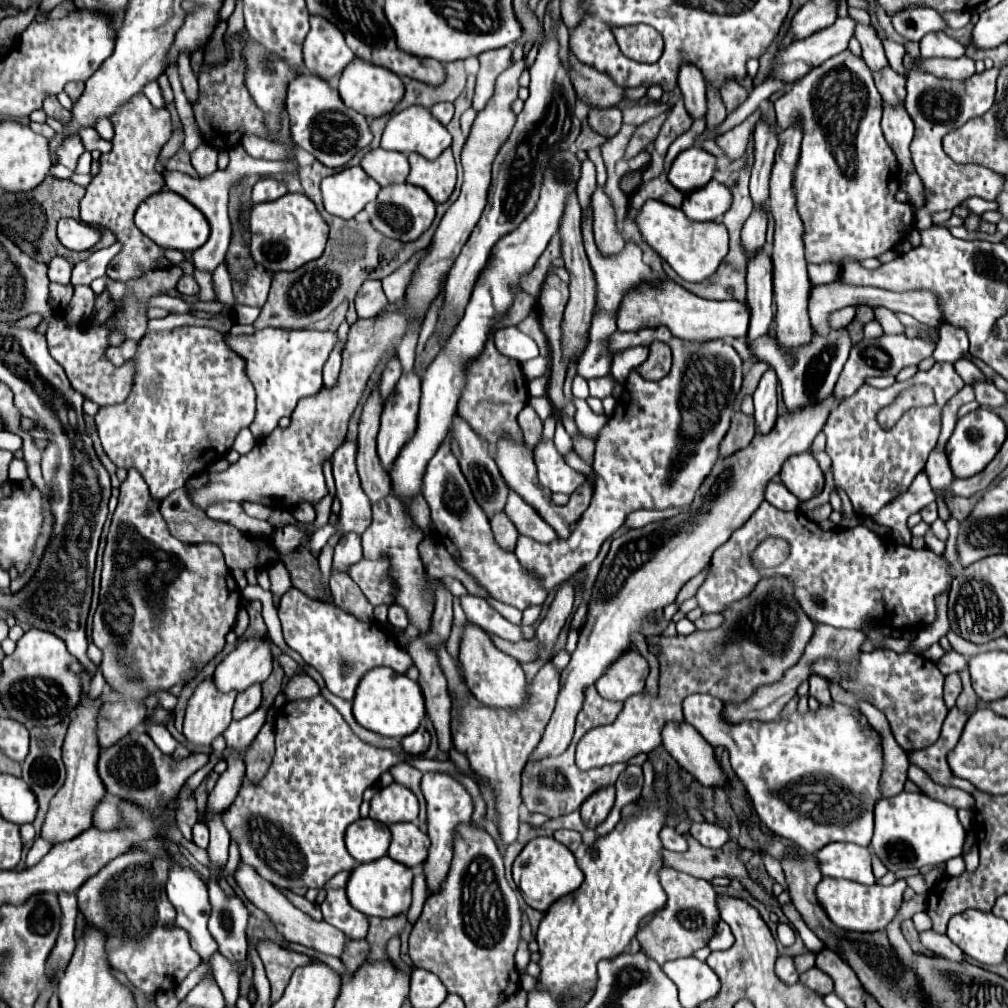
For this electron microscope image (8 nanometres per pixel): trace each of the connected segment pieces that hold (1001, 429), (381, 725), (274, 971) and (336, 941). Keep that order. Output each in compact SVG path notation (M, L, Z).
M978 408L974 412L962 416L956 422L956 428L946 444L946 456L948 456L954 478L970 478L970 476L982 472L990 464L990 460L998 454L1004 440L1006 440L1006 426L1004 426L1002 418L998 414L994 414L992 410Z
M378 668L370 670L370 674L362 678L362 686L358 686L358 694L352 702L352 714L356 722L366 730L388 738L404 738L420 726L422 718L426 716L426 708L418 682L404 674L394 674L390 668Z
M260 940L258 942L258 954L264 962L266 976L268 976L270 986L272 986L272 994L270 994L272 1004L282 996L292 972L298 966L306 966L306 962L310 962L310 956L304 956L298 952L288 952L272 940Z
M238 864L236 872L234 872L234 878L238 882L238 886L244 890L246 898L256 906L260 908L262 912L268 914L268 918L274 922L276 930L290 942L298 942L298 944L304 944L304 946L310 946L310 948L316 948L320 952L326 952L326 954L332 954L332 956L340 956L342 950L344 950L344 942L346 942L346 936L336 930L334 926L330 926L328 922L316 922L312 918L308 918L308 914L304 914L302 910L294 908L292 902L270 882L266 882L258 872L252 870L252 866L246 866L246 864Z

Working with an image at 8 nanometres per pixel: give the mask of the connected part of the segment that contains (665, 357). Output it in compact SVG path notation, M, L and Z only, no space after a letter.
M652 344L648 350L650 352L646 362L642 362L634 370L646 380L660 380L670 372L670 362L672 362L670 348L666 344Z

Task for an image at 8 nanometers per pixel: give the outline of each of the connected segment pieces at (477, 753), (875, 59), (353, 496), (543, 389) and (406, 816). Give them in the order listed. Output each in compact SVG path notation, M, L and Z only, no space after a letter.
M438 644L436 654L438 654L438 664L448 680L448 694L452 698L454 748L468 758L470 768L474 770L474 774L478 774L478 778L486 778L486 782L494 782L494 786L498 786L498 810L502 810L502 822L496 822L496 826L500 842L504 846L510 846L516 840L519 830L519 808L522 804L520 774L534 746L538 746L542 730L546 728L546 722L554 712L560 670L556 670L550 662L538 670L534 680L528 682L530 702L526 702L522 710L494 710L474 700L474 694L466 688L466 684L460 678L454 658L446 652L446 644Z
M858 24L854 36L856 36L856 38L860 40L860 44L862 44L862 58L864 58L864 62L870 66L870 70L882 70L882 68L888 66L888 60L886 60L882 42L878 40L876 32L872 30L872 26L862 26L862 24Z
M346 440L334 454L332 454L332 472L334 472L334 480L336 480L336 498L340 500L340 514L338 514L338 522L336 524L326 524L322 528L318 528L313 533L310 539L310 544L304 546L310 551L312 556L315 556L322 550L322 546L327 544L330 536L334 534L350 534L350 532L356 532L356 534L362 534L370 522L372 522L372 506L370 506L370 500L366 498L362 486L360 486L360 478L358 478L358 472L356 472L356 452L358 452L358 444L354 440Z
M534 378L532 382L528 382L528 392L530 396L548 398L548 378Z
M392 782L370 800L370 818L386 826L394 822L416 822L418 798L406 786Z

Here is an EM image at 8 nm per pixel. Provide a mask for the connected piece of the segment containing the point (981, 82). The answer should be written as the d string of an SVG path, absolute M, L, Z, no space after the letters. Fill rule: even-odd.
M904 54L904 68L908 68L906 78L906 110L910 118L916 124L916 134L912 140L912 162L916 166L918 176L924 182L924 190L928 194L926 206L918 210L918 230L926 230L930 224L932 212L952 210L960 206L964 200L978 196L982 200L994 200L1002 190L1002 174L994 174L992 170L986 170L982 166L960 166L954 160L950 160L942 150L942 138L966 124L970 118L984 116L990 106L994 104L994 92L996 92L996 76L1000 72L998 68L990 68L984 74L974 74L968 80L944 80L936 78L934 74L926 74L916 66L916 58L910 54Z

